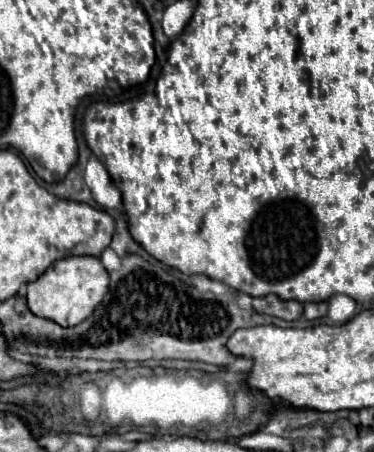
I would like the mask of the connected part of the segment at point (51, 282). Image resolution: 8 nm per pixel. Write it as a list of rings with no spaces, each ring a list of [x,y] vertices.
[[[71,256],[57,260],[45,274],[39,276],[39,280],[27,284],[27,306],[33,314],[41,318],[49,318],[51,322],[57,322],[59,326],[77,326],[103,300],[109,288],[109,274],[103,268],[99,258],[93,256]]]

